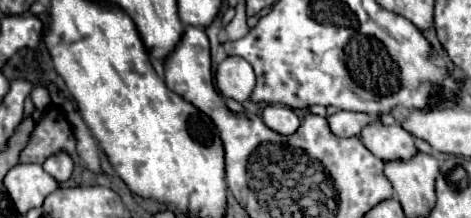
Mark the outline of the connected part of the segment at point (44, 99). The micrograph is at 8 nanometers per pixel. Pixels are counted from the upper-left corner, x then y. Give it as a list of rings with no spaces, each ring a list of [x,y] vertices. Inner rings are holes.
[[[37,86],[37,88],[31,92],[31,98],[33,98],[35,108],[37,108],[37,110],[41,110],[41,112],[51,104],[49,92],[47,92],[47,88],[43,88],[43,86]]]

